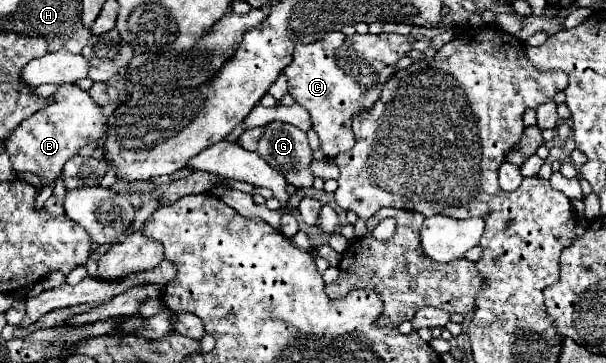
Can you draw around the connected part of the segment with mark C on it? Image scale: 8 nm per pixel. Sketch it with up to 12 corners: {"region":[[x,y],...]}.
{"region":[[334,31],[296,45],[288,93],[320,149],[354,147],[412,35]]}

